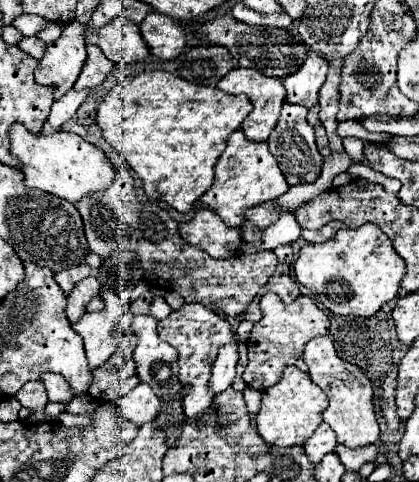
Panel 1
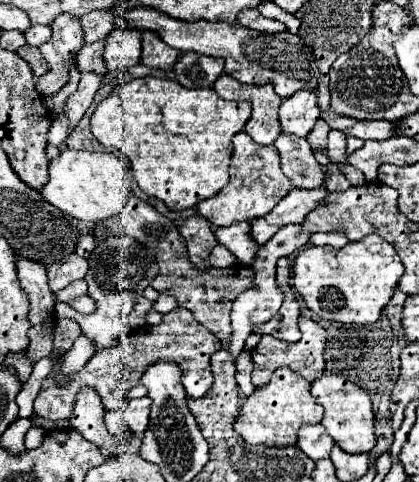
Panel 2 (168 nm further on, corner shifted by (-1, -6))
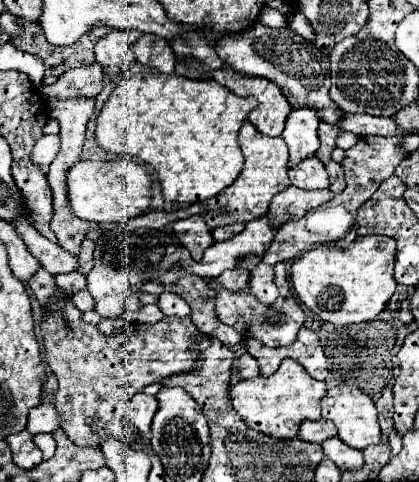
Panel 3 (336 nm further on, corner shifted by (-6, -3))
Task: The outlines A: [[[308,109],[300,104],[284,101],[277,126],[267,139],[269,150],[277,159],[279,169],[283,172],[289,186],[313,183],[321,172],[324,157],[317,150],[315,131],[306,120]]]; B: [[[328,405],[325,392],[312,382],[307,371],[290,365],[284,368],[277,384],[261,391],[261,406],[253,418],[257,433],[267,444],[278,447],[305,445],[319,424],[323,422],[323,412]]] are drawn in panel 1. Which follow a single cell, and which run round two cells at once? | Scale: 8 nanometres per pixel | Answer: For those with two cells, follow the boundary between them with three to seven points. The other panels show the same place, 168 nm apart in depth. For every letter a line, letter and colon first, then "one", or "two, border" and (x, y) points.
A: one
B: one

